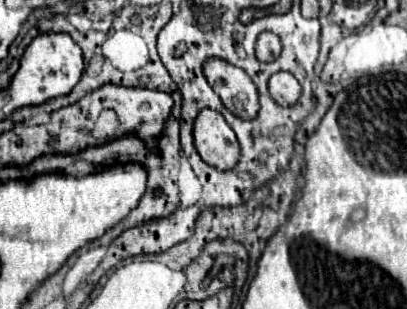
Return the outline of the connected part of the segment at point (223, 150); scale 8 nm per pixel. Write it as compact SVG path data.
M204 109L198 113L194 121L194 143L200 157L220 171L234 169L240 159L238 139L218 111Z

